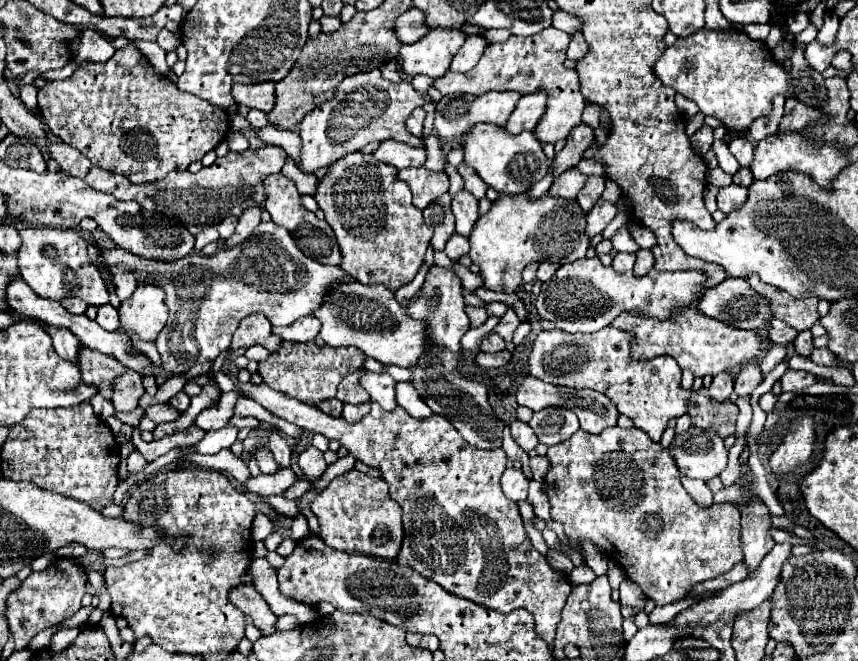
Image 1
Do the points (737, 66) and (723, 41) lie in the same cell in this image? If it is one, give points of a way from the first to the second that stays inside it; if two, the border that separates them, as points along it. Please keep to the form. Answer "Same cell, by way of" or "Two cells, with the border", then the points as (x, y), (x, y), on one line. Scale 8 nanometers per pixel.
Same cell, by way of (732, 54)

